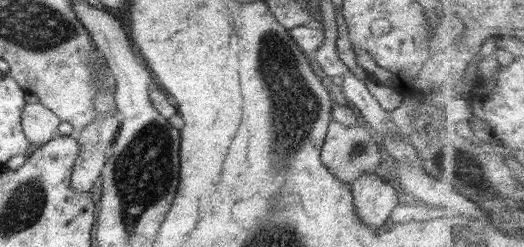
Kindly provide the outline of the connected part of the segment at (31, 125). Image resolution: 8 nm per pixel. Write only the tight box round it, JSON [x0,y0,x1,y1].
[20,99,61,145]

